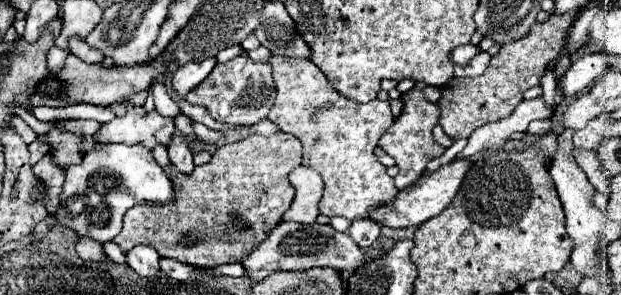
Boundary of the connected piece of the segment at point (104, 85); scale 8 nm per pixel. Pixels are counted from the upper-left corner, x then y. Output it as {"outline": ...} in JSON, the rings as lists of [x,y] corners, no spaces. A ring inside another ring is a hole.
{"outline":[[[68,56],[66,58],[66,64],[64,64],[64,70],[58,72],[56,76],[60,80],[66,82],[68,90],[64,94],[60,94],[58,98],[48,98],[44,94],[34,94],[32,100],[30,100],[30,106],[54,106],[54,108],[62,108],[62,106],[68,106],[68,104],[74,104],[74,102],[86,102],[86,104],[98,104],[98,106],[110,106],[114,102],[126,102],[128,96],[132,94],[138,94],[138,92],[148,92],[150,86],[166,76],[170,70],[168,70],[168,64],[162,62],[160,58],[152,60],[150,64],[144,64],[144,66],[112,66],[112,68],[100,68],[96,64],[84,64],[80,62],[76,56]]]}

